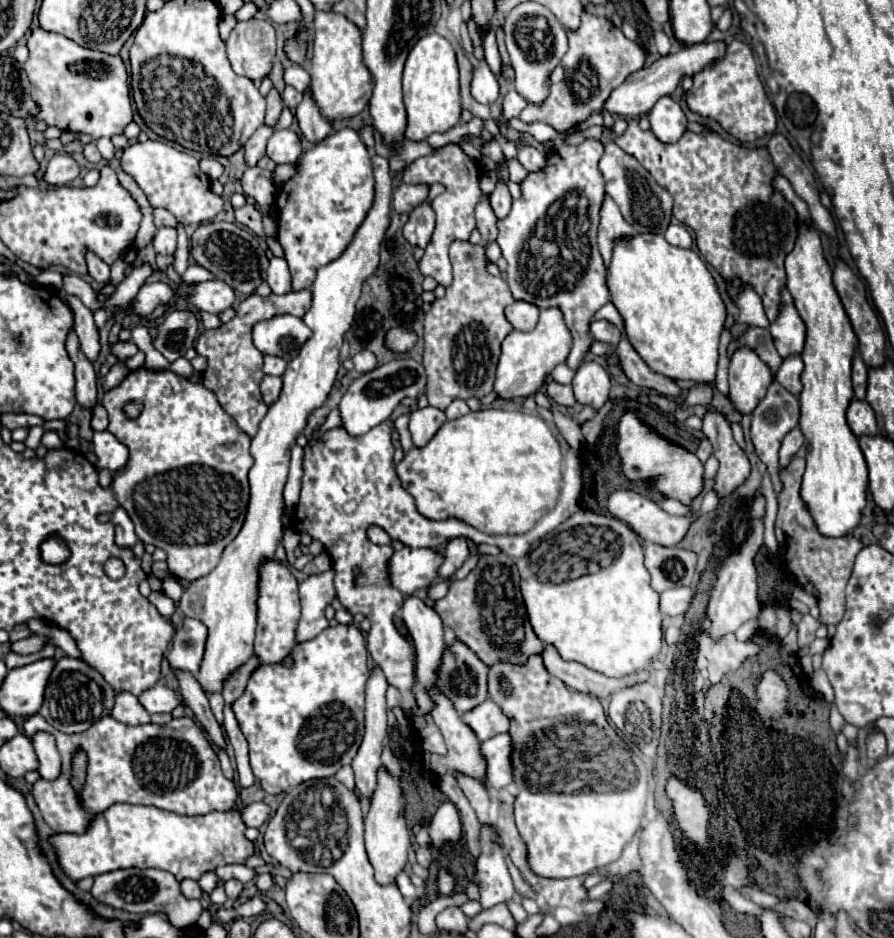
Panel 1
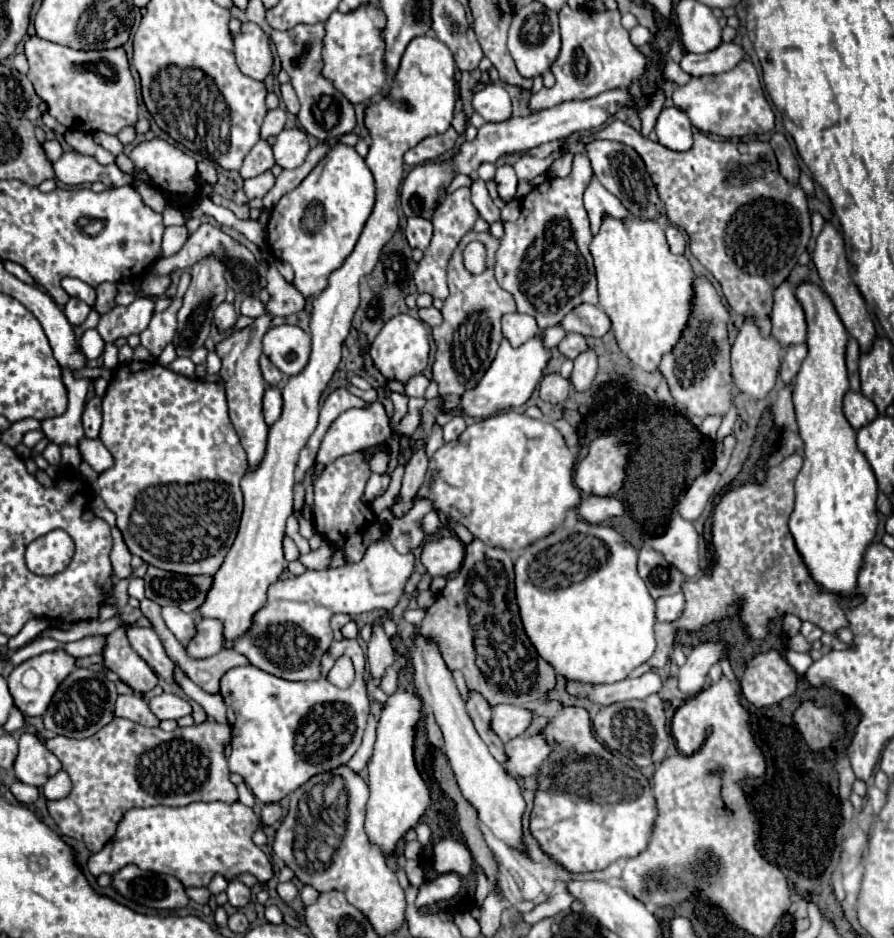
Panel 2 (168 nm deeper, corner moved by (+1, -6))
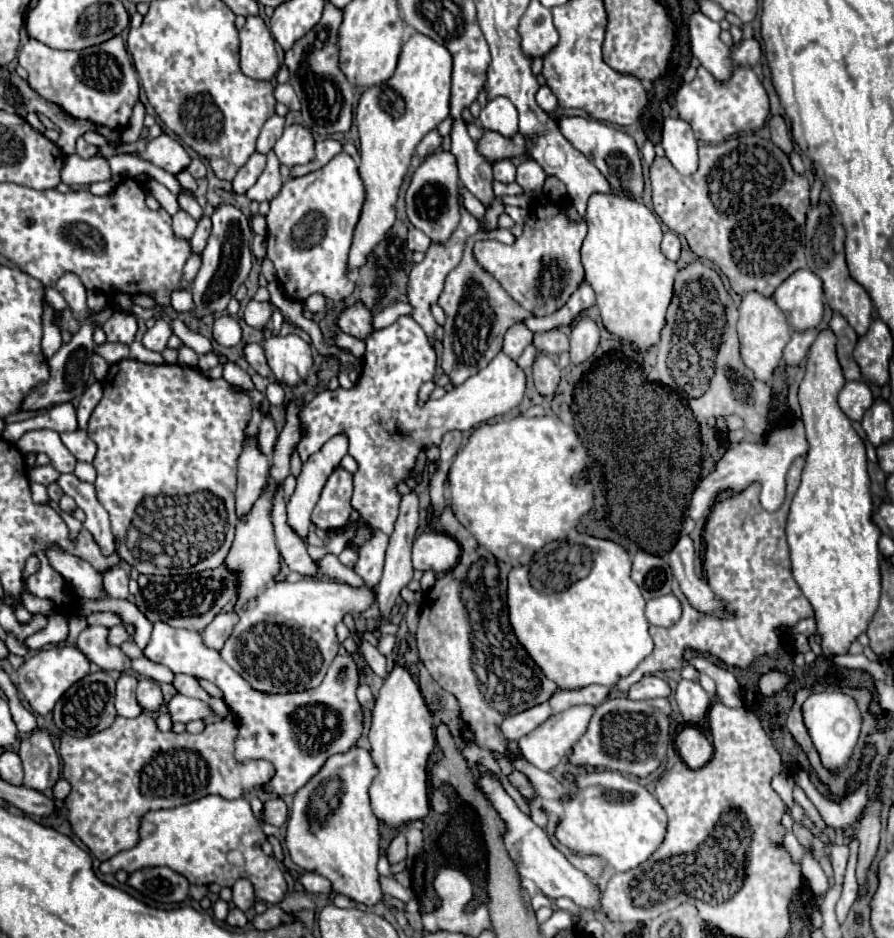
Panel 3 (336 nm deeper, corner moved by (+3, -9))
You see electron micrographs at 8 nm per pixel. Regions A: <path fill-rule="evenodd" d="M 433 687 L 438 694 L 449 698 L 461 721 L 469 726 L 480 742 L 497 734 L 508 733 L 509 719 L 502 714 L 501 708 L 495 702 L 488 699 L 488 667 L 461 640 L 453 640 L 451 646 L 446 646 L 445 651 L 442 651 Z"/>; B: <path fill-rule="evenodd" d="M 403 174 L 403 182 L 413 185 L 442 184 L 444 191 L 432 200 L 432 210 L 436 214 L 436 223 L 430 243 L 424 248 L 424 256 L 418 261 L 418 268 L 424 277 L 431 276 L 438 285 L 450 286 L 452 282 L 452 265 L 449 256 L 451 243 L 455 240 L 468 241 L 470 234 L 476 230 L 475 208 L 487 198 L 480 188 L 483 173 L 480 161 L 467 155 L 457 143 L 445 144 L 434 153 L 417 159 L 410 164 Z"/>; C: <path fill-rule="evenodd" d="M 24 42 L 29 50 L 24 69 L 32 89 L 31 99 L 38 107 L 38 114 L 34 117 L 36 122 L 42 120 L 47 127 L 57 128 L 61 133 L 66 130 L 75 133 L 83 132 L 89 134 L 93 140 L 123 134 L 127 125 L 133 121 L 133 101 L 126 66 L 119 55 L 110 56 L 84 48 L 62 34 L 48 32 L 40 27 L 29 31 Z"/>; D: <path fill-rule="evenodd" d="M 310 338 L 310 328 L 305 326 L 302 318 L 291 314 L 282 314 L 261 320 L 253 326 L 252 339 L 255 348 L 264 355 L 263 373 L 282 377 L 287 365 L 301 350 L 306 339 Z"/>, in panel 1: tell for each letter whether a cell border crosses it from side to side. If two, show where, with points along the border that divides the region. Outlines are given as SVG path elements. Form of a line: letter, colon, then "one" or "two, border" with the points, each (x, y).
A: two, border (488, 699), (474, 706), (460, 715)
B: one
C: one
D: two, border (264, 355), (279, 355), (288, 362)

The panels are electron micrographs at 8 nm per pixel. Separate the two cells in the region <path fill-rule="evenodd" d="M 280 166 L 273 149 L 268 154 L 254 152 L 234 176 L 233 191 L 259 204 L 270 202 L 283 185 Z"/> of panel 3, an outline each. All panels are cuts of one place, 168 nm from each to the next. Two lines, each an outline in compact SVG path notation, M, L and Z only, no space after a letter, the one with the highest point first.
M273 149L266 154L266 157L267 164L262 175L244 195L247 200L258 201L259 204L262 204L264 201L270 202L271 199L274 199L283 185L279 171L281 163L279 163Z
M254 152L234 176L231 184L236 194L246 194L266 168L266 154Z

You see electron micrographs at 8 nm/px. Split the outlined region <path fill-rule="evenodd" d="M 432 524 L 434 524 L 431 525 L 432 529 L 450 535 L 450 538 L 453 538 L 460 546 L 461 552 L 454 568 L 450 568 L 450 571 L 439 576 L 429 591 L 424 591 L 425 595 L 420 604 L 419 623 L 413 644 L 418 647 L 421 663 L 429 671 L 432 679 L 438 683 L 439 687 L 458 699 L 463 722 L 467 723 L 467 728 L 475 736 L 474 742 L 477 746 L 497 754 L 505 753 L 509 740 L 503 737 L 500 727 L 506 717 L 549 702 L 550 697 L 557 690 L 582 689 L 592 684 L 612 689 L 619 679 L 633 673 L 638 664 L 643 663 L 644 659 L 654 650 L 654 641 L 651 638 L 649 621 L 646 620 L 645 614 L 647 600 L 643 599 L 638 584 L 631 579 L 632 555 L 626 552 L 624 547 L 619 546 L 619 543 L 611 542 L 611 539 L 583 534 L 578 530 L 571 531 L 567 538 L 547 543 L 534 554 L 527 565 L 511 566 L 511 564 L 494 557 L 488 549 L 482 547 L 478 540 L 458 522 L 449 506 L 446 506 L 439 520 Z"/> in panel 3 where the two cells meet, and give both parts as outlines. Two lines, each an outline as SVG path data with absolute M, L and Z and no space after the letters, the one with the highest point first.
M446 506L439 520L432 524L434 524L431 525L432 529L450 535L450 538L460 546L461 552L454 568L439 576L429 591L424 591L413 644L418 647L421 663L429 671L432 679L439 687L458 699L463 722L467 723L467 728L475 736L475 744L502 754L507 750L509 742L502 735L500 729L502 721L509 715L549 702L550 697L559 690L559 687L544 675L542 668L538 667L528 655L512 630L507 605L507 585L508 575L513 566L494 557L488 549L482 547L478 540L458 522L449 506Z
M571 531L569 536L558 541L547 543L542 549L534 554L532 560L527 565L513 566L508 575L507 585L507 605L509 610L509 619L512 624L512 630L516 634L516 638L528 655L532 657L538 667L542 668L544 675L557 683L559 690L576 690L582 689L587 685L597 684L606 686L610 689L614 688L616 683L622 677L626 677L633 673L639 663L643 663L644 659L654 650L654 641L649 632L649 621L646 620L645 608L647 600L643 599L642 593L638 588L638 584L631 579L632 555L626 552L624 547L619 543L611 542L611 539L603 539L593 537L582 532Z

